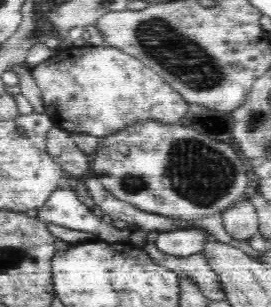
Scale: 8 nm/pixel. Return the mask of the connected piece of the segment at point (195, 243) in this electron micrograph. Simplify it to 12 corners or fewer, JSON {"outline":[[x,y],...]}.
{"outline":[[204,229],[159,232],[155,247],[177,257],[202,251]]}

